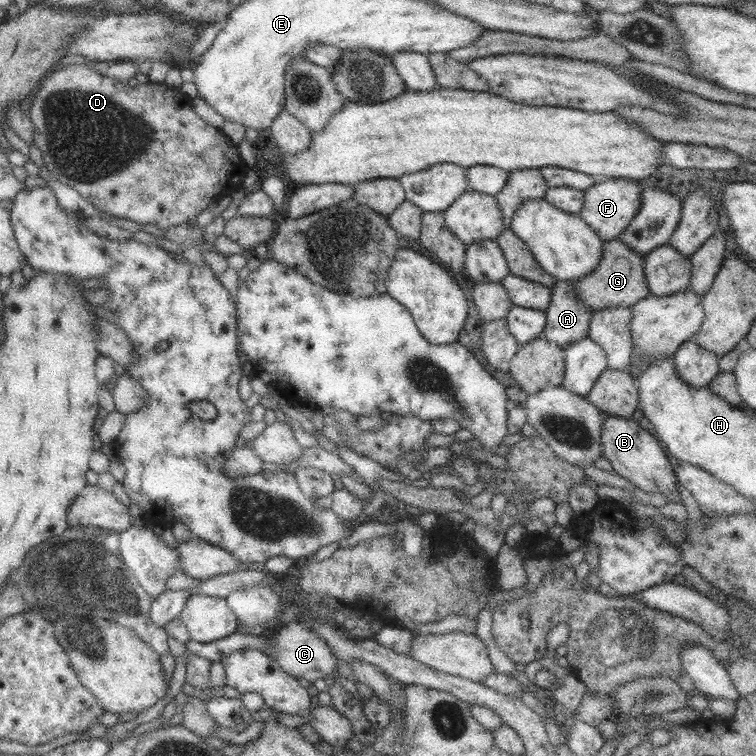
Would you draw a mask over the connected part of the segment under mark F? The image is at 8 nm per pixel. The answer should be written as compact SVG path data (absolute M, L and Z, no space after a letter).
M610 178L602 184L594 184L584 192L585 202L579 218L582 218L603 241L618 239L628 224L636 217L641 206L642 186L636 180Z

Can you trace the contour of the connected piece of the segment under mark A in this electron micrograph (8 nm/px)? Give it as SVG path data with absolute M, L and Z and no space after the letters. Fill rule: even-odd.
M555 280L550 306L545 310L547 324L542 337L564 348L589 336L593 313L572 294L574 285L574 280Z

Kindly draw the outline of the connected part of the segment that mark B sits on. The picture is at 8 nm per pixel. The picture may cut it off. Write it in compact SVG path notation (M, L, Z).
M603 411L602 413L604 413L600 436L602 454L610 461L614 471L644 492L662 494L668 503L682 503L675 469L672 467L666 450L664 451L662 448L663 444L657 437L640 427L640 424L632 418L612 416L612 414Z

